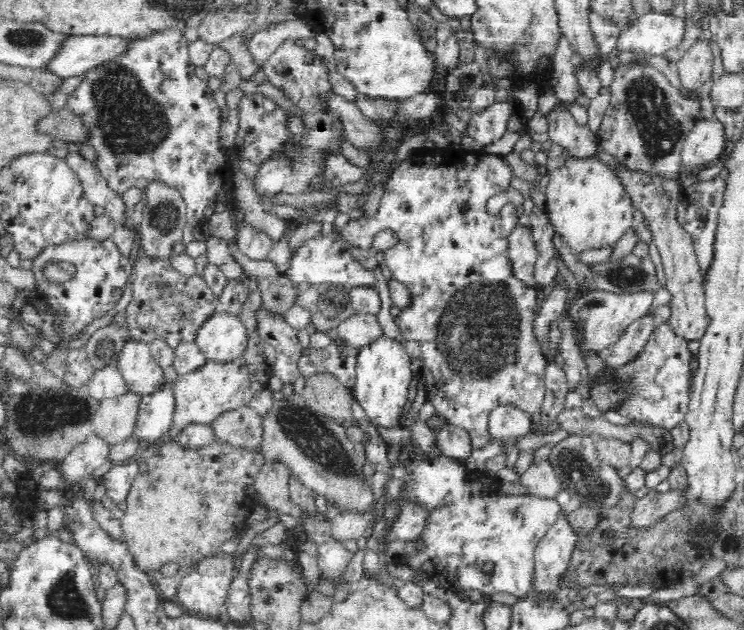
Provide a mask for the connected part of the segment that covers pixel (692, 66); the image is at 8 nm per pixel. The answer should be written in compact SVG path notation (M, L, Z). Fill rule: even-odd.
M705 40L696 42L682 58L677 61L682 87L696 91L709 81L713 65L712 51Z

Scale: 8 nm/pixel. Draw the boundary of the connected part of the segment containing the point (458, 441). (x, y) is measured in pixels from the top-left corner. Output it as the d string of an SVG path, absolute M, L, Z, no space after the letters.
M442 423L442 426L432 426L436 437L436 445L441 453L452 459L465 460L471 454L470 438L461 427Z

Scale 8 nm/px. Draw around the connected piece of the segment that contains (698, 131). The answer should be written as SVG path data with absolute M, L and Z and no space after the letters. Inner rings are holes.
M717 119L698 120L686 136L681 152L681 168L698 171L718 161L728 150L723 126Z

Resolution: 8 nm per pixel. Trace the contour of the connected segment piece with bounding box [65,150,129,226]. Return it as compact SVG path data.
M78 150L68 154L65 160L78 173L86 198L96 204L98 208L104 208L106 213L113 216L118 224L128 226L129 216L126 214L126 204L124 204L118 193L110 190L105 178L97 168L82 157Z

